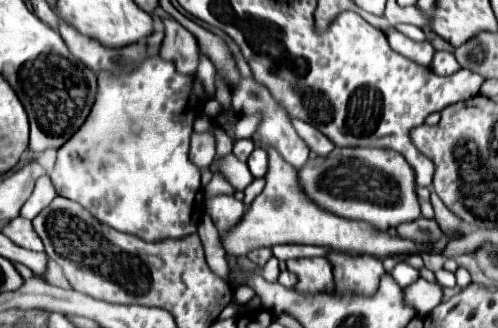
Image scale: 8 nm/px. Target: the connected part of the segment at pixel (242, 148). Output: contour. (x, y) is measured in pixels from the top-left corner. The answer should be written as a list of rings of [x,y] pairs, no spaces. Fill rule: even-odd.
[[[251,138],[235,140],[235,144],[233,144],[233,154],[235,154],[241,162],[247,162],[249,154],[253,152],[253,148],[255,148],[255,144],[253,144],[253,140],[251,140]]]

